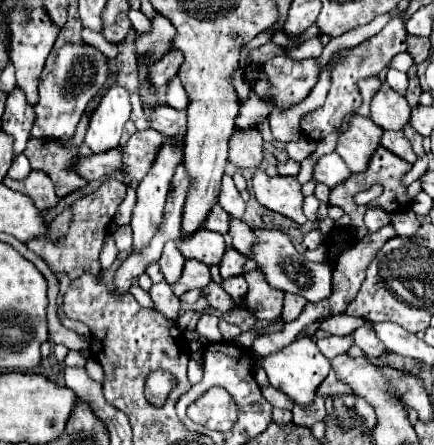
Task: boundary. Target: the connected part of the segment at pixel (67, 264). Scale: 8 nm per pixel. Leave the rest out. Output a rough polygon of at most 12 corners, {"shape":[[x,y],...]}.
{"shape":[[112,175],[60,213],[48,235],[28,241],[60,283],[58,319],[70,281],[100,273],[108,225],[126,197]]}

